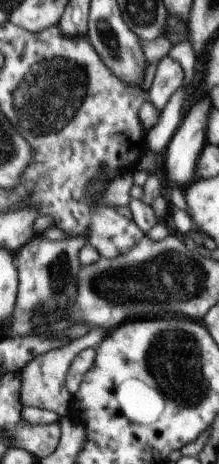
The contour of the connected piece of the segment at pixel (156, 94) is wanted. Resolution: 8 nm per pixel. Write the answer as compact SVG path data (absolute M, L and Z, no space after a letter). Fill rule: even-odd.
M165 55L157 66L151 88L147 92L148 100L162 112L169 98L183 86L183 80L185 77L181 64Z

